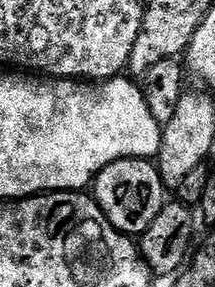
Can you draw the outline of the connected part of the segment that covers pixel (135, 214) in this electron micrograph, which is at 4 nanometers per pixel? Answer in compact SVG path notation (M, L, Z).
M130 159L116 161L106 167L95 178L95 200L105 213L105 218L117 228L120 233L140 235L145 228L159 215L162 205L167 200L167 190L156 164L145 159Z

